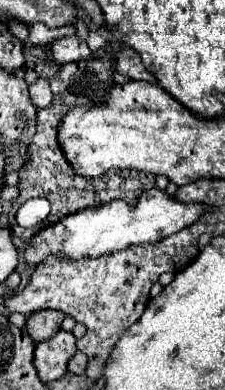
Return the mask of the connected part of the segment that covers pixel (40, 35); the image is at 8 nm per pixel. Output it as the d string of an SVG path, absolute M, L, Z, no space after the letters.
M36 23L30 28L30 36L23 43L24 47L44 45L50 43L54 39L64 36L72 36L76 34L76 28L73 25L64 26L61 28L49 28L45 24Z

